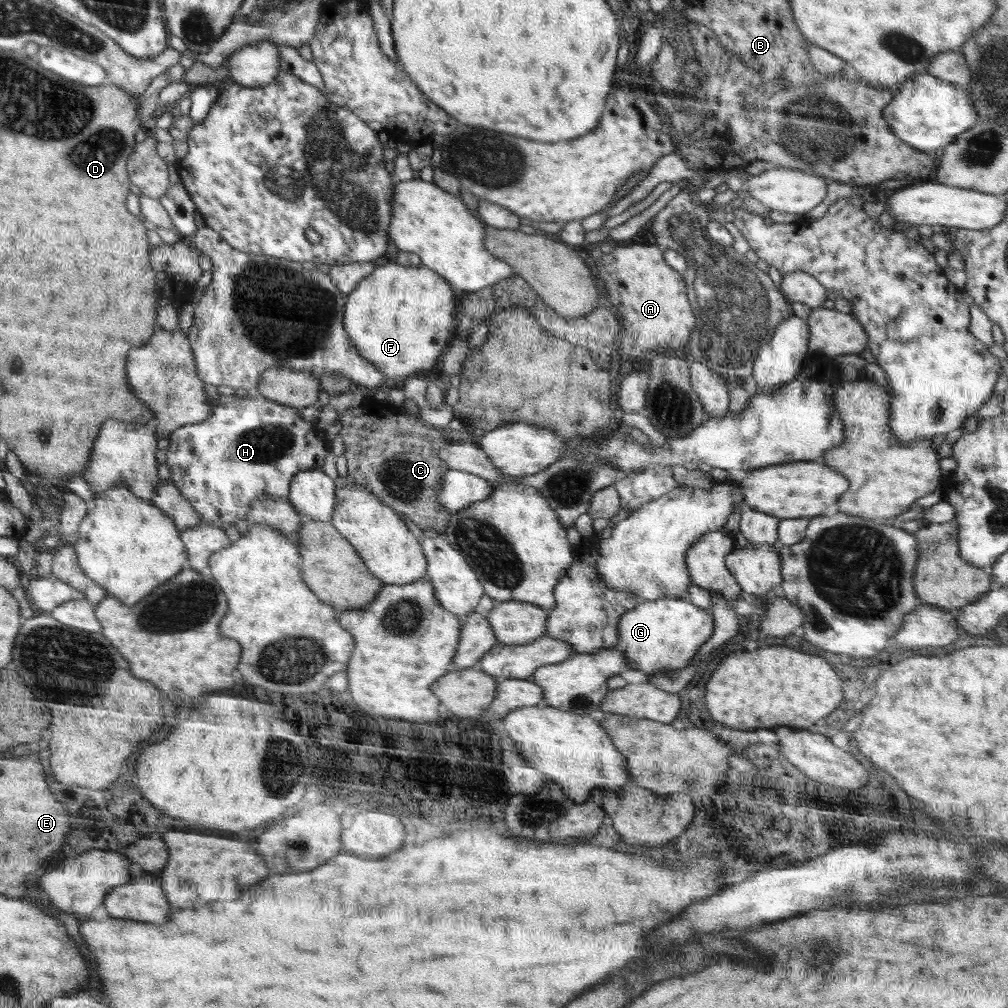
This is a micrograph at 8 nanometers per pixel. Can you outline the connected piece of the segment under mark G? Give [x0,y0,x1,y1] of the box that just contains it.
[618,597,714,676]

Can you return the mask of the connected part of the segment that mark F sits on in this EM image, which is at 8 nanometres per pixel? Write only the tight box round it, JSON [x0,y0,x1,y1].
[345,262,458,379]

